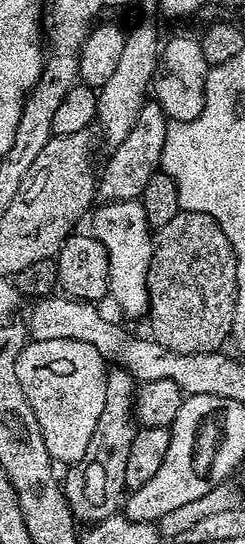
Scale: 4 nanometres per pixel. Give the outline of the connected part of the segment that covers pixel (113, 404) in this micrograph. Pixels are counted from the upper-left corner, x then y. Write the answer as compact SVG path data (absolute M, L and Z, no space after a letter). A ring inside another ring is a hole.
M123 366L110 367L107 371L107 398L103 402L103 414L99 414L95 434L91 434L91 442L87 444L87 454L83 454L83 458L63 476L65 502L73 512L74 521L92 526L108 516L118 515L127 496L127 464L137 430L135 379Z

